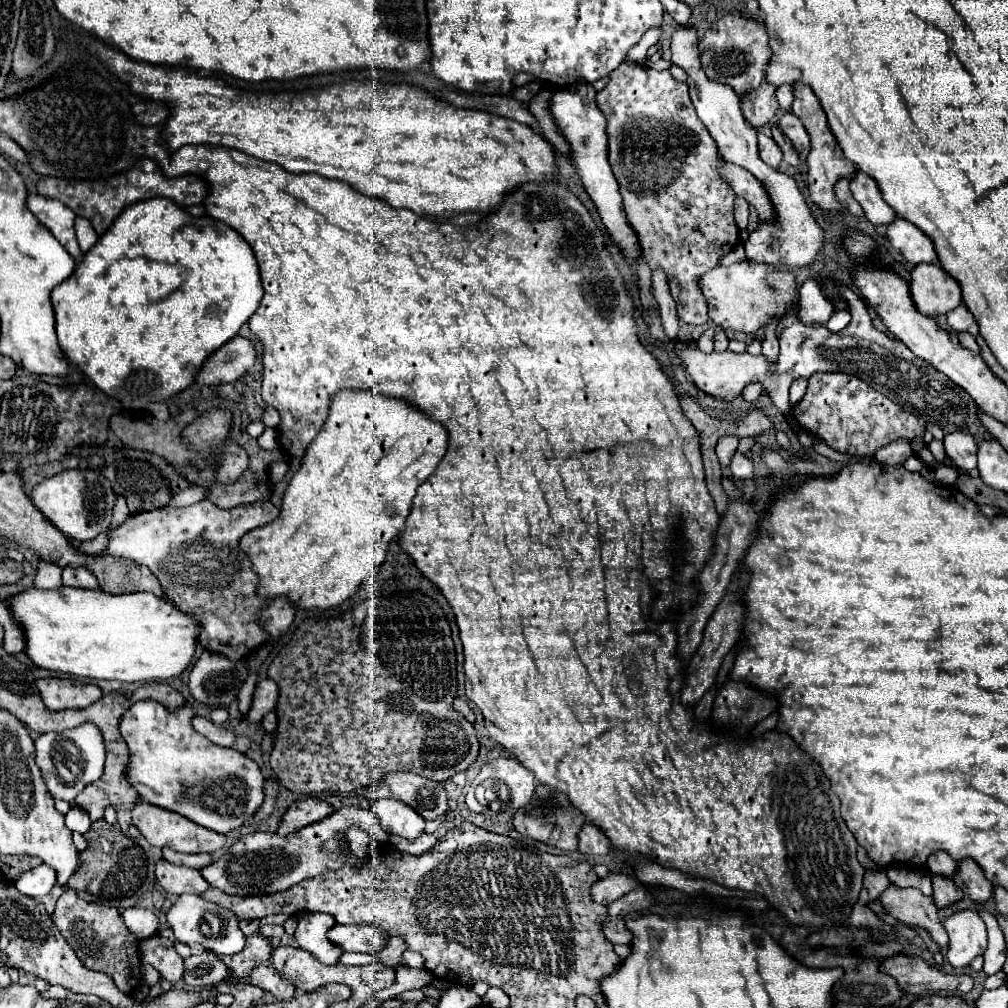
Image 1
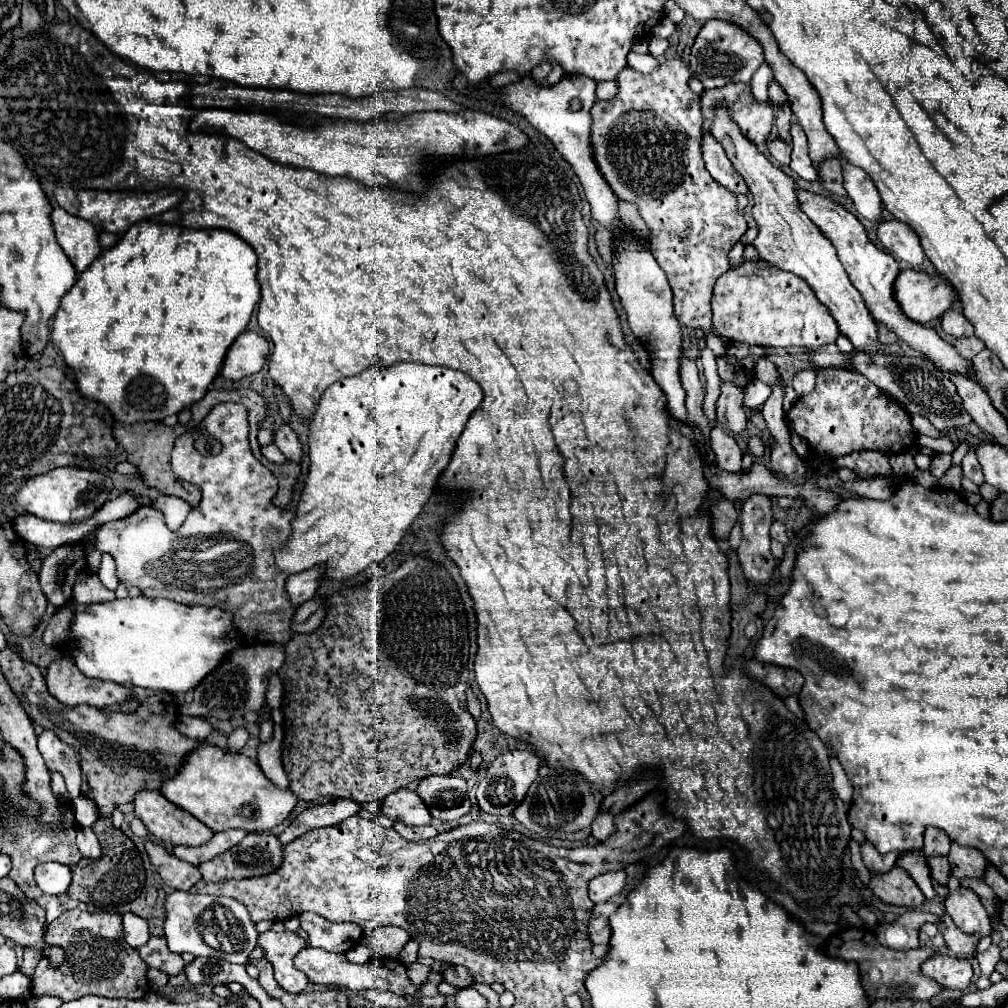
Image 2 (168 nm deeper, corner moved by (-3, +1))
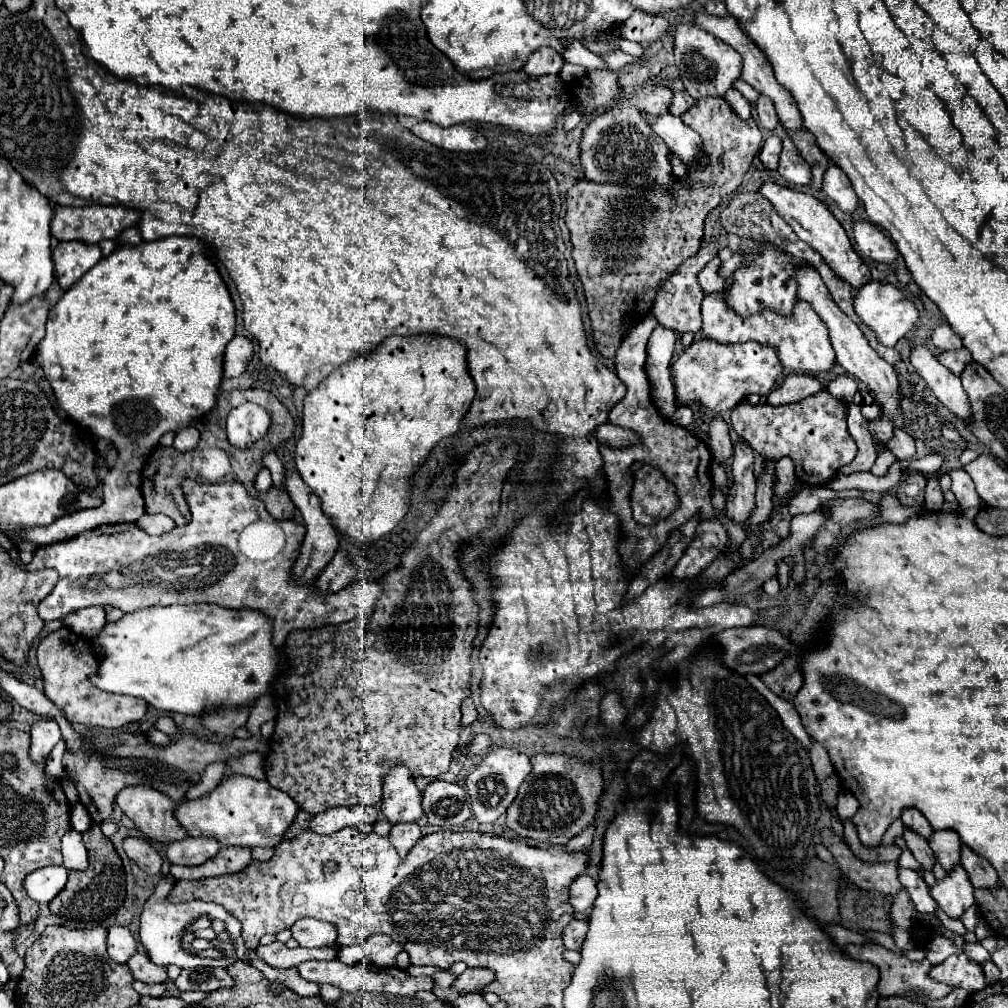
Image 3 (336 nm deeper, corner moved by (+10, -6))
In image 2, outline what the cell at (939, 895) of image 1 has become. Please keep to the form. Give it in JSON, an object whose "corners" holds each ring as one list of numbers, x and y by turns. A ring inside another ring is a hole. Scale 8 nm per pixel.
{"corners":[[927,858,929,860,929,866,931,866,931,876,933,880,937,880,941,886,947,886,949,882,949,876,951,876,951,864,947,862,947,858]]}

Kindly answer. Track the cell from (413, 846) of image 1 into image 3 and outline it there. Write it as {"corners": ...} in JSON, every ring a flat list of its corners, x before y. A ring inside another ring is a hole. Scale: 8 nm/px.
{"corners":[[400,823,400,825,394,825,388,839,390,843,396,847,398,855,404,859,408,855,408,851,414,847,414,843,422,837,420,829,418,829,418,823]]}

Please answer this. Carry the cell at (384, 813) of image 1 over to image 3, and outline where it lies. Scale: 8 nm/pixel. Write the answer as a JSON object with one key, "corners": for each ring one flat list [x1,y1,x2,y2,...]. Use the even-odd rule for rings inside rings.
{"corners":[[396,765,384,779,382,811,390,823,412,823,422,817,422,791,406,765]]}

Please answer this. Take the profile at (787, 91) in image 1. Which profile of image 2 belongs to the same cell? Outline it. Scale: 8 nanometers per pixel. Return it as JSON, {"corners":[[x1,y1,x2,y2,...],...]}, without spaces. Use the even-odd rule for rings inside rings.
{"corners":[[775,80,769,84,769,100,771,100,773,104,777,104,777,106,787,104,787,94,785,94,783,88,779,86,779,82,775,82]]}

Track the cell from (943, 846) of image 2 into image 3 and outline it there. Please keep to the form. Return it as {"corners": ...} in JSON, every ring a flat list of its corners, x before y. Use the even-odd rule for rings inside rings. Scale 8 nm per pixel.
{"corners":[[908,807,904,813,902,813,902,817,900,817,910,829,914,829,916,833,920,833,922,837,930,837,932,835,932,827,930,827,930,823,928,823,928,819,922,815,922,813,918,813,918,811,914,811,912,807]]}

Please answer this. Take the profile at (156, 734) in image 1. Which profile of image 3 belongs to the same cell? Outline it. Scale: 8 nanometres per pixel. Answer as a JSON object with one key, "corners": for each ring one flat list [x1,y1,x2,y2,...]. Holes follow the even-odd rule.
{"corners":[[244,775,224,777,222,783,206,797,184,801,176,807,176,819,192,837,210,837,220,845,238,847,276,847,290,829,298,805,284,791,270,787,266,779,256,781]]}

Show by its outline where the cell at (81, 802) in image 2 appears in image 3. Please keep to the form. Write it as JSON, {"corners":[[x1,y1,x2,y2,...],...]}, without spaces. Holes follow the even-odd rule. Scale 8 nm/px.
{"corners":[[80,803,72,805,72,819,70,819,70,821,72,821,72,827,74,827,76,831,80,831,80,833,84,833,84,831,90,827,90,823,92,823,88,811,86,811]]}

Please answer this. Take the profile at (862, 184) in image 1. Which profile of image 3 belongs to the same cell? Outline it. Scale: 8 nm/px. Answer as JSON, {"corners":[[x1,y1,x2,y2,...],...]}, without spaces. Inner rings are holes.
{"corners":[[830,165,824,173,824,181,822,181,822,191,838,203,838,207,846,213,852,213,858,205,858,197,848,181,848,177,844,175,844,171,838,165]]}

